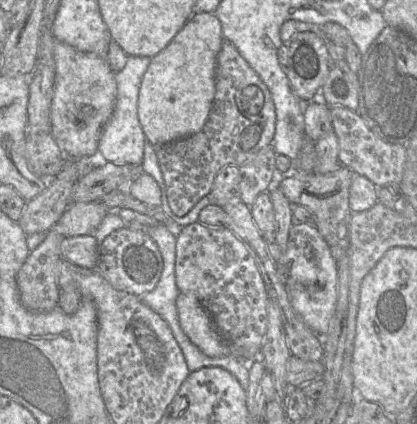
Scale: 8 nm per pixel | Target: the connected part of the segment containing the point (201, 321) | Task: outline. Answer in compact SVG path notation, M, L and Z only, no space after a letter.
M180 292L176 299L179 322L184 333L208 357L231 355L231 347L218 333L212 317L193 293Z

